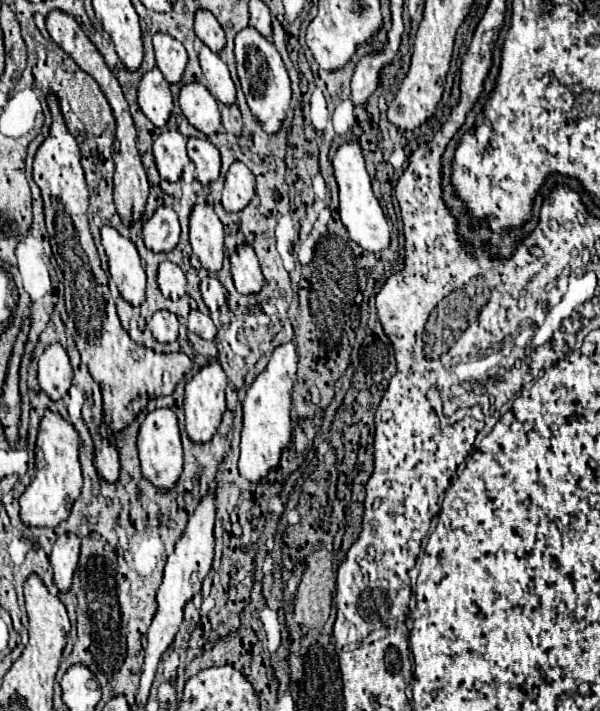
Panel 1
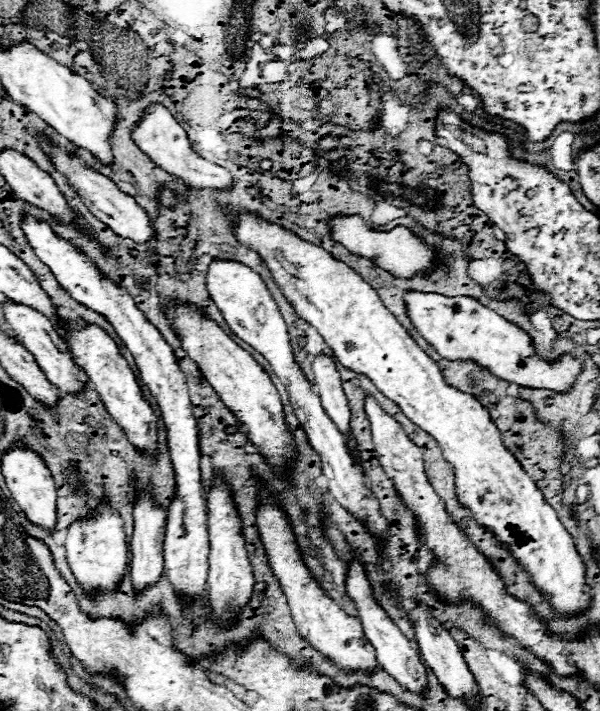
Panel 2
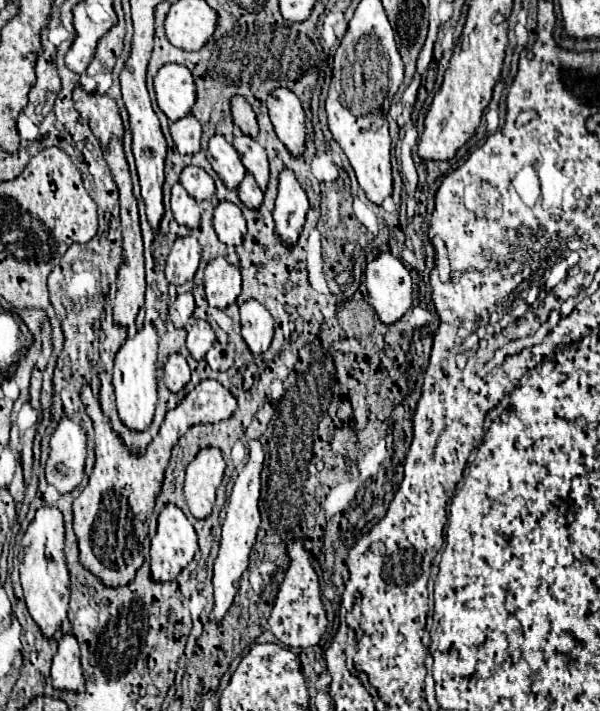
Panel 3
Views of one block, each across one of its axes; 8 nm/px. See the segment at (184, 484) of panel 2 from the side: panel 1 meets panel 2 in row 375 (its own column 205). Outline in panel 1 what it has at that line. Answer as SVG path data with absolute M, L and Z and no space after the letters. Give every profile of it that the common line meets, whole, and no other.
M206 138L188 140L188 156L196 166L196 178L202 184L210 184L220 176L220 152Z

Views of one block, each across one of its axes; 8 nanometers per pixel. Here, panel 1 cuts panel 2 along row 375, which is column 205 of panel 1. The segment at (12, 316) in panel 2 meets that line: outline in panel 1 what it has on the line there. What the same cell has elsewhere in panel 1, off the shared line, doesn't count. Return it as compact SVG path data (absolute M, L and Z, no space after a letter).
M202 46L198 52L202 74L204 74L204 84L216 96L222 104L234 104L236 102L236 88L230 78L226 62L212 52L208 46Z

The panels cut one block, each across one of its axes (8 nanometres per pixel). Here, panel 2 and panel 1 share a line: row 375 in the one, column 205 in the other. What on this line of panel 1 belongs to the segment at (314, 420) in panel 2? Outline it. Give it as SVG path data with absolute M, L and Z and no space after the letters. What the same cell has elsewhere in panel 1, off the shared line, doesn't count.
M206 276L200 282L200 292L204 298L204 304L210 308L210 312L216 312L226 302L226 290L220 284L216 276Z

